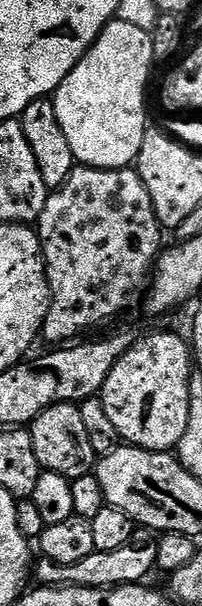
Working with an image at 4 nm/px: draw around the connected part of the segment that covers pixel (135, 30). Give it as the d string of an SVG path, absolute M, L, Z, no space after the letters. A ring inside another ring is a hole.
M113 20L104 25L96 43L84 53L82 60L78 60L66 80L62 80L54 95L58 124L62 124L62 133L79 165L93 166L99 170L122 170L135 163L144 134L150 129L148 110L144 107L144 93L148 90L148 77L152 74L155 62L151 33L135 24Z

